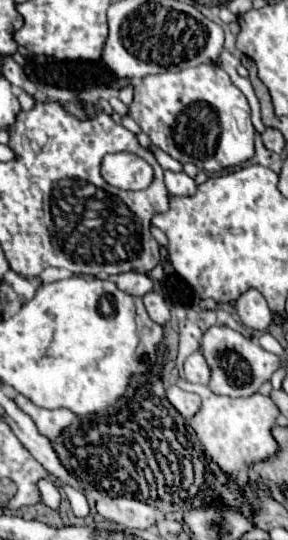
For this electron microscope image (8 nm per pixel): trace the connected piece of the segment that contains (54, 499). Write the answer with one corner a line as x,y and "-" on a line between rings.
48,478
38,481
38,489
45,504
53,510
59,510
61,496
58,488

